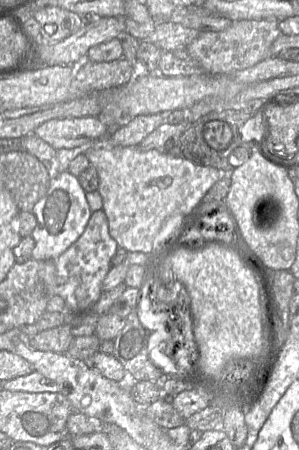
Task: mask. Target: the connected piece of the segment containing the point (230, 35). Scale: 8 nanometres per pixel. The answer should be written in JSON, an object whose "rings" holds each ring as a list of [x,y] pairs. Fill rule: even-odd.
{"rings":[[[244,19],[233,21],[221,31],[200,32],[187,48],[189,56],[197,60],[206,73],[231,74],[269,57],[272,43],[281,34],[277,19]]]}

